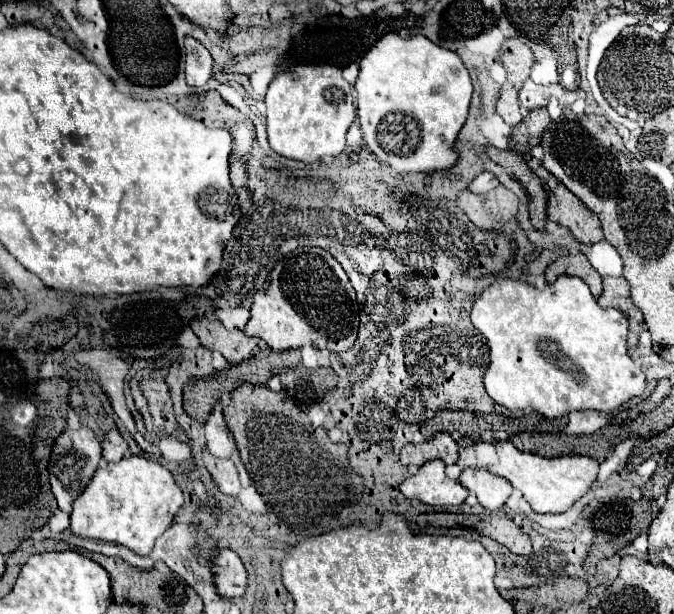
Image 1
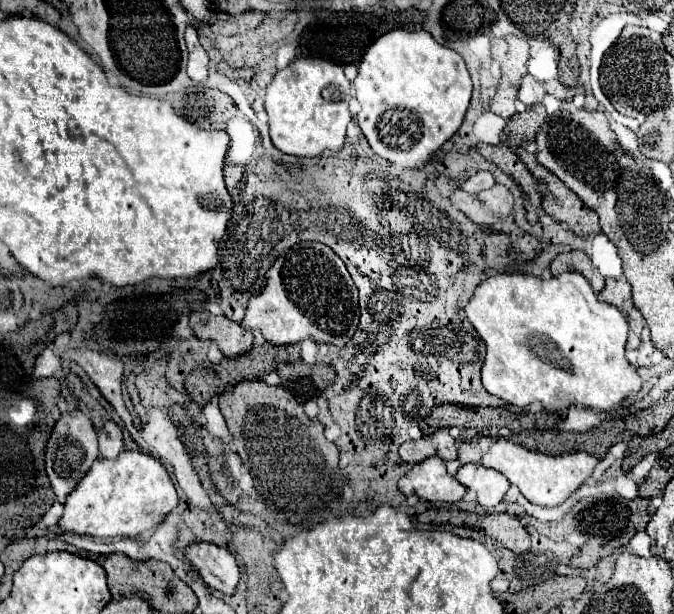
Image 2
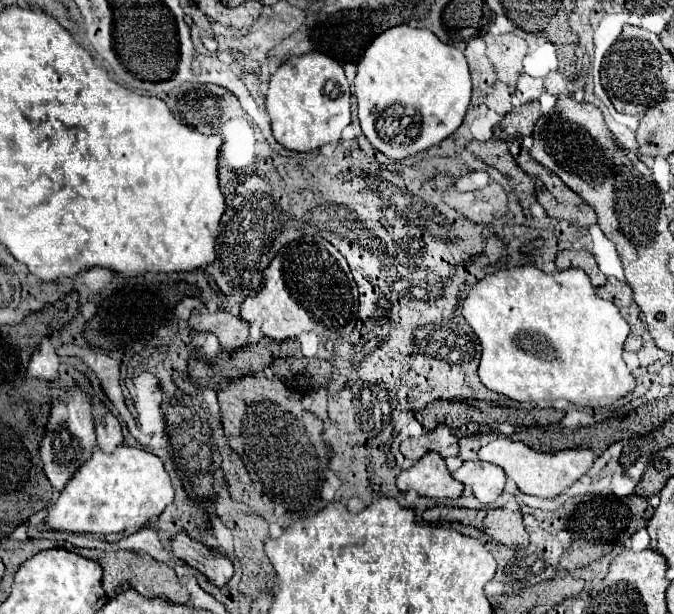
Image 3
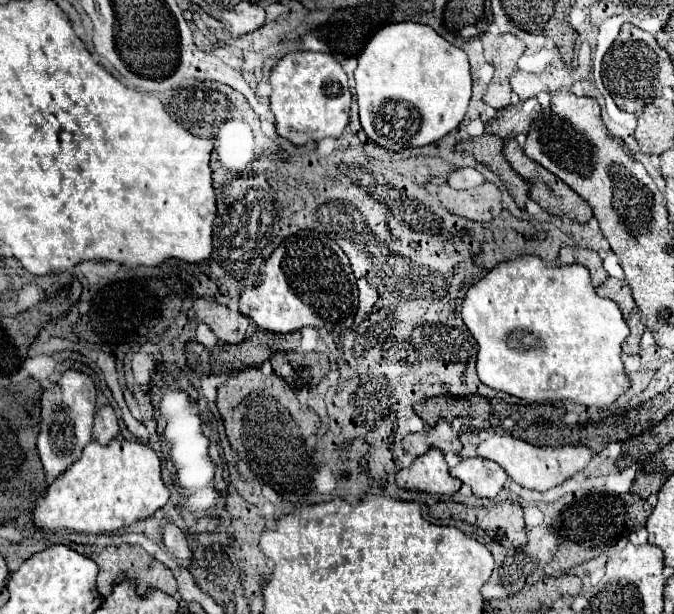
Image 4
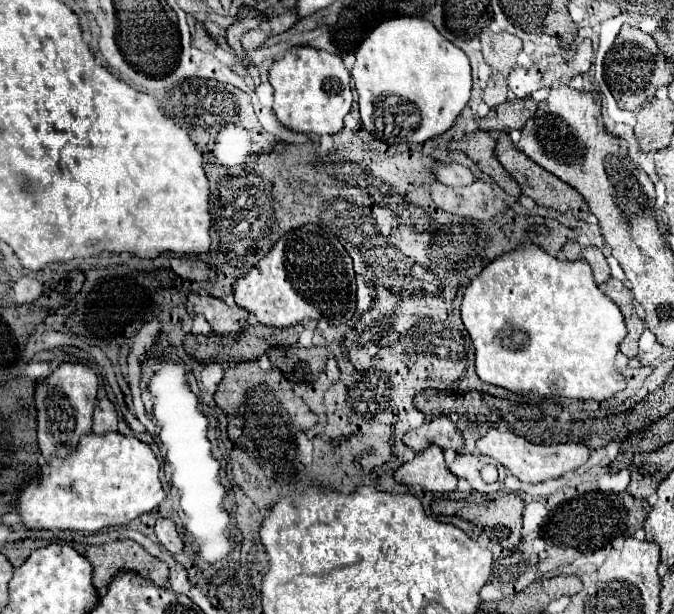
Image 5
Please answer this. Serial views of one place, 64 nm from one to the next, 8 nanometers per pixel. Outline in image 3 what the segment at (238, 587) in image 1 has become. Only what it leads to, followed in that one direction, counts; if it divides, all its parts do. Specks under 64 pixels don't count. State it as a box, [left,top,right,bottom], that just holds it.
[172,532,234,588]

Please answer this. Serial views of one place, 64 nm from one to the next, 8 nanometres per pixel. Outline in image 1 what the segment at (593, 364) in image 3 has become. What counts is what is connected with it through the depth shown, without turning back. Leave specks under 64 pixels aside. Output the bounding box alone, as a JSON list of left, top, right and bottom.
[472,276,646,420]

